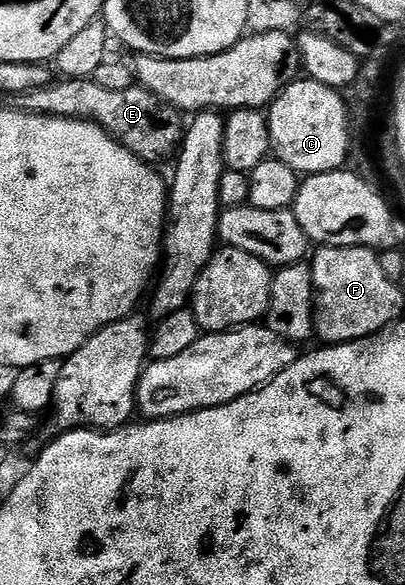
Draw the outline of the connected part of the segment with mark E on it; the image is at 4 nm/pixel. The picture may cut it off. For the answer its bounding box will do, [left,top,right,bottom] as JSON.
[17,78,185,165]

